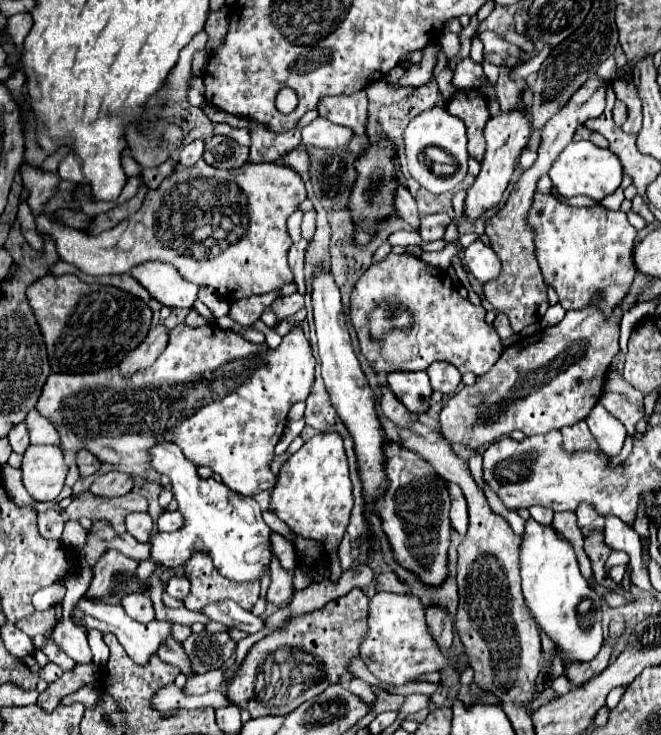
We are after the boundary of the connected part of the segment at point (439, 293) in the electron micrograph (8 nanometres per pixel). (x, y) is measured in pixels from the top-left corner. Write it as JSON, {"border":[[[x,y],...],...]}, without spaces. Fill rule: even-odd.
{"border":[[[389,254],[385,260],[371,264],[351,294],[351,322],[357,330],[363,356],[375,372],[383,374],[391,370],[427,370],[433,362],[445,360],[461,374],[473,372],[481,376],[505,350],[495,326],[485,322],[485,308],[461,298],[445,270],[431,268],[413,254]],[[379,300],[401,302],[411,312],[413,326],[409,330],[397,330],[385,340],[371,338],[369,314],[377,308]]]}

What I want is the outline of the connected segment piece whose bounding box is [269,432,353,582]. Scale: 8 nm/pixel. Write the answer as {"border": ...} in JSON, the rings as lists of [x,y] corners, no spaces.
{"border":[[[337,432],[317,434],[281,466],[277,486],[273,488],[269,502],[269,510],[275,512],[295,534],[323,542],[327,546],[327,554],[332,559],[329,579],[333,582],[337,582],[343,572],[337,551],[353,508],[351,490],[353,486],[349,480],[343,438]]]}

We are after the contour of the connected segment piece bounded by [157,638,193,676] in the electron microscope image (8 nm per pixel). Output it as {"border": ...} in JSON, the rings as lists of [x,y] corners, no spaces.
{"border":[[[167,638],[167,640],[163,642],[163,646],[159,646],[157,656],[159,656],[163,662],[169,662],[169,664],[173,664],[173,666],[179,666],[185,676],[193,676],[193,672],[191,672],[191,668],[189,668],[189,658],[187,658],[187,654],[183,652],[183,648],[181,648],[181,644],[179,644],[177,640]]]}

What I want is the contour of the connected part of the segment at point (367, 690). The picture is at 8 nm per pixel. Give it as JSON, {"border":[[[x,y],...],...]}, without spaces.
{"border":[[[353,680],[353,682],[349,682],[349,690],[353,692],[353,694],[359,694],[359,698],[365,698],[365,702],[371,702],[371,700],[375,700],[375,692],[371,690],[371,686],[367,684],[367,682],[361,682],[361,680]]]}

